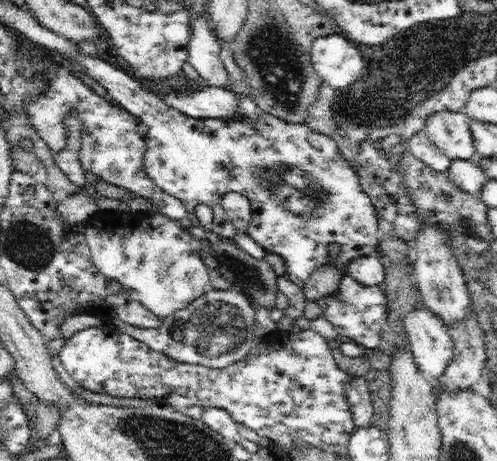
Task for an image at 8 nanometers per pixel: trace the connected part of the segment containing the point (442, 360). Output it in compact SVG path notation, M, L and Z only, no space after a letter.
M422 304L416 305L403 321L418 371L424 378L434 382L444 375L453 358L454 345L450 328Z

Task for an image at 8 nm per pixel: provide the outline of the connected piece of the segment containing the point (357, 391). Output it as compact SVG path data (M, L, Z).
M364 377L354 378L352 386L346 390L346 399L350 406L354 425L366 428L372 424L374 418L373 403L369 394L369 387Z

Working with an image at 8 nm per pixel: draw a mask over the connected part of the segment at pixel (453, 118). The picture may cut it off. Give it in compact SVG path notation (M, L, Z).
M441 110L431 114L423 130L452 160L468 160L476 154L469 118L464 110Z

